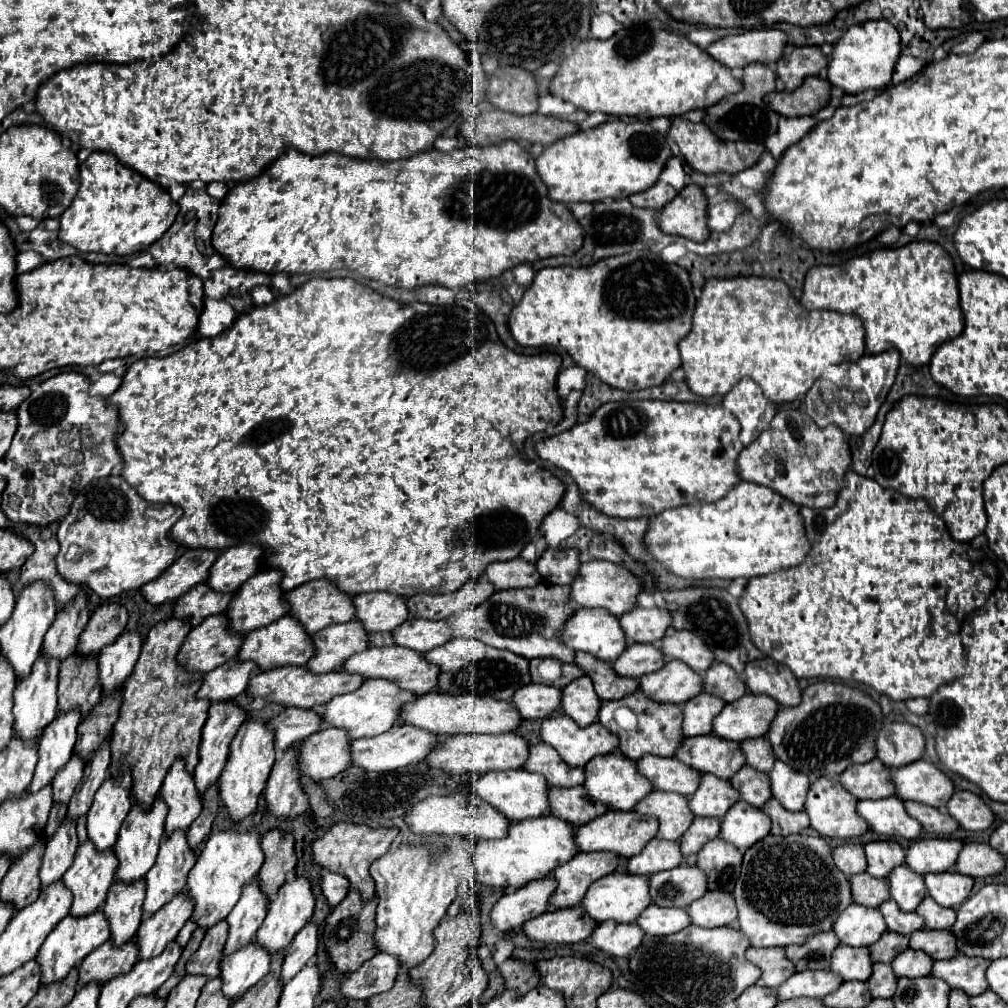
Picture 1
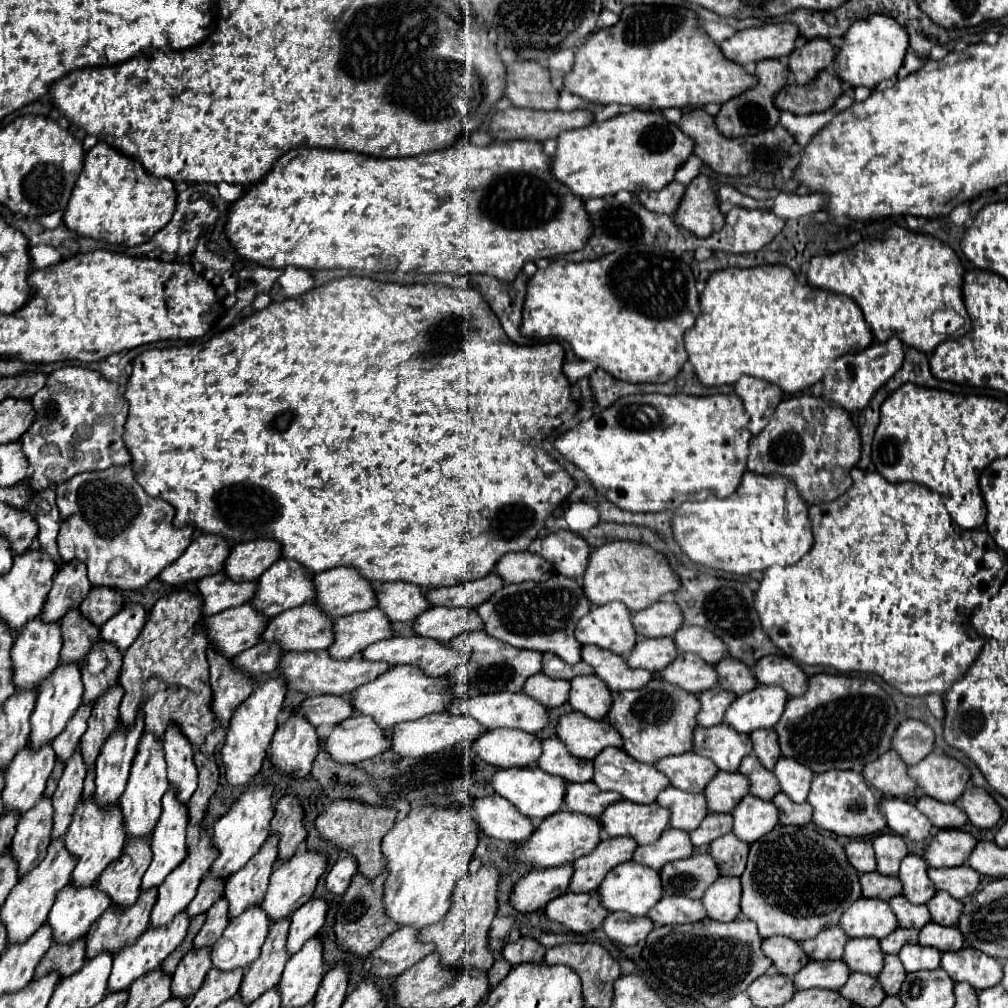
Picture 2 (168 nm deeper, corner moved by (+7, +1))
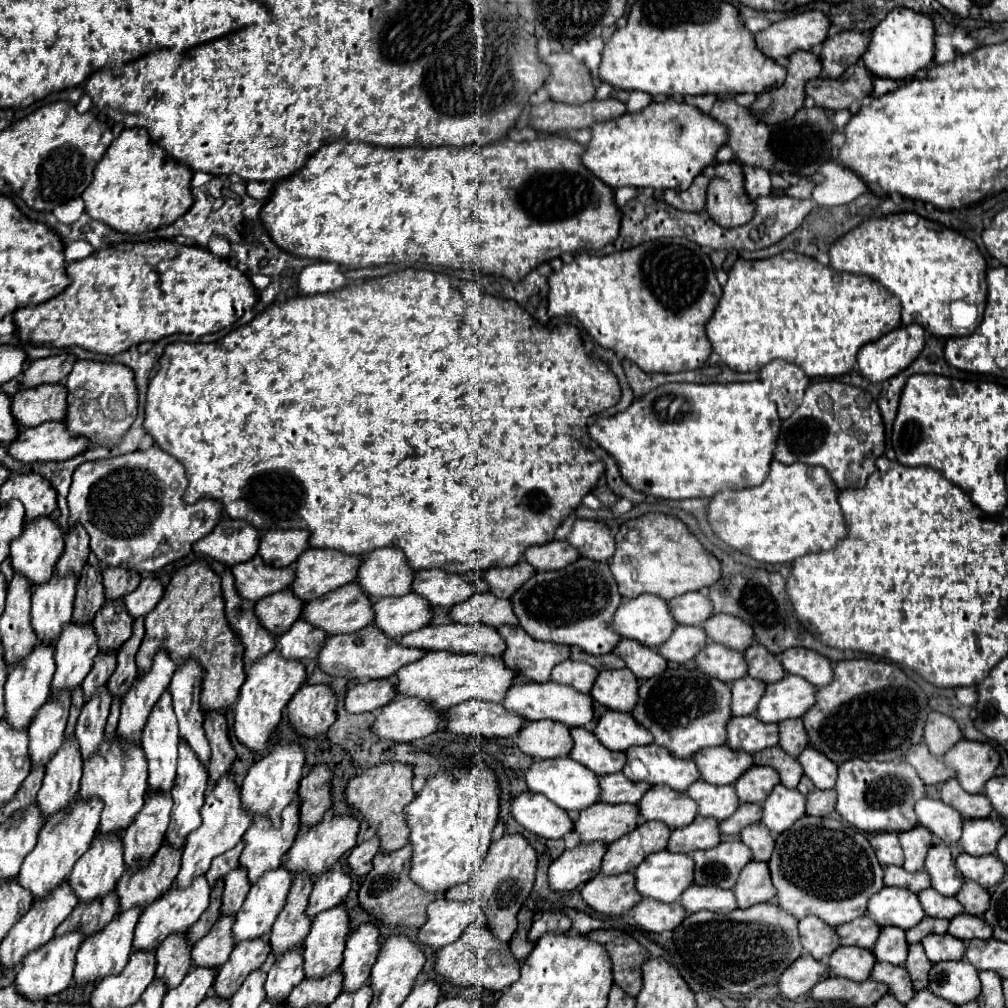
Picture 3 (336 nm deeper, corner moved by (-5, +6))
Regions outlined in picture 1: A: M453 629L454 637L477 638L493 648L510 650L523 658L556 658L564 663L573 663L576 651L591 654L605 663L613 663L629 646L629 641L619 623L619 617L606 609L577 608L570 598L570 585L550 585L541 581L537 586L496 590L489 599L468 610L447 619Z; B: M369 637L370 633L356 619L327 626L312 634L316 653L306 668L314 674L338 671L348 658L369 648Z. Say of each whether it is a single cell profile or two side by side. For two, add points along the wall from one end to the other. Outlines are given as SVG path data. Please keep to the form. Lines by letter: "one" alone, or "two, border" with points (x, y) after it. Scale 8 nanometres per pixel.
A: two, border (577, 608), (562, 625), (559, 635), (567, 645), (576, 650)
B: one

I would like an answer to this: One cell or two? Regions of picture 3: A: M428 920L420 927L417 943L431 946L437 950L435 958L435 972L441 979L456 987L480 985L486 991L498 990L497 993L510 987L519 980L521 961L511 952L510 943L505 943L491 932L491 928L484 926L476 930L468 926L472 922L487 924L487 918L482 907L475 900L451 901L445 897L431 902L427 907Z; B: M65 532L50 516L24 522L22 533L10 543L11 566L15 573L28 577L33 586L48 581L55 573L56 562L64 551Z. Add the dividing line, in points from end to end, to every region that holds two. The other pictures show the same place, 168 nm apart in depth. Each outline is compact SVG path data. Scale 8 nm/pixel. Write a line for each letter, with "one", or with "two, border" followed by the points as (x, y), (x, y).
A: two, border (467, 925), (452, 943), (436, 949)
B: one

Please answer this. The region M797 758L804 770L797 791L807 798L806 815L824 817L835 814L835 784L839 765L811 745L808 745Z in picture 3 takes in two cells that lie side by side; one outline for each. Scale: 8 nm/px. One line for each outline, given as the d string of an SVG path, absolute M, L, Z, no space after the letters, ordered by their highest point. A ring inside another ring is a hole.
M808 745L797 758L802 764L804 775L812 780L816 788L819 790L835 789L839 765L828 756Z
M803 775L798 783L797 791L807 798L806 815L824 817L835 814L836 789L819 790L808 776Z

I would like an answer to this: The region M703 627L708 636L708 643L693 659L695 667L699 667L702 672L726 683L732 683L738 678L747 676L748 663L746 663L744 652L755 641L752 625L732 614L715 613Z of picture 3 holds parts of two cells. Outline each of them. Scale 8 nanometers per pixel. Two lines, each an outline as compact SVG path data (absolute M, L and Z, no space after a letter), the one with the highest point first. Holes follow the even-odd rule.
M715 613L703 627L708 642L723 644L739 652L745 652L755 641L752 625L732 614Z
M708 642L695 656L693 663L702 672L721 682L732 683L748 675L748 663L744 652L733 650L723 644Z

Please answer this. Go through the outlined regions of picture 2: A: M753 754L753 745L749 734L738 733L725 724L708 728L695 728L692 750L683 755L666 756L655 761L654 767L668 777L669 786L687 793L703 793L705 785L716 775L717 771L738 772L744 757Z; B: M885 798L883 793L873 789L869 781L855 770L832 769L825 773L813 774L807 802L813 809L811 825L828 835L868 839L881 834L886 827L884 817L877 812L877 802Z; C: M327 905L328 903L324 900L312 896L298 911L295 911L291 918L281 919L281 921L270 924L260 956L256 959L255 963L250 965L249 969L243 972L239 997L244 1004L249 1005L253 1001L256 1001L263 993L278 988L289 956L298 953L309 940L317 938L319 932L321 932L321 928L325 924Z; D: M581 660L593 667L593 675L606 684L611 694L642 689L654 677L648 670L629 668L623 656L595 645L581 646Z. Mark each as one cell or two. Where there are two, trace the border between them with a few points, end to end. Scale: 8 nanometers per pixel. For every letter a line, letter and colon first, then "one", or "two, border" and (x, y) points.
A: two, border (690, 752), (707, 757), (719, 769)
B: one
C: two, border (291, 918), (285, 942), (285, 949), (289, 955)
D: one

